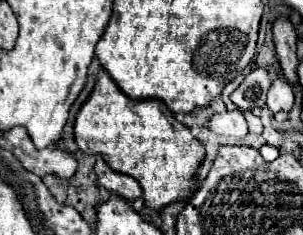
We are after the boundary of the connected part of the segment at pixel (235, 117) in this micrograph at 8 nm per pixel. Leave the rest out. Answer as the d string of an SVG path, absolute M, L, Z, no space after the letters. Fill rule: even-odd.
M224 111L216 113L210 121L208 127L218 133L218 135L230 135L230 137L246 137L248 135L248 125L242 115L242 111Z

